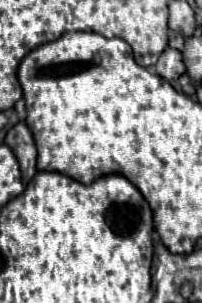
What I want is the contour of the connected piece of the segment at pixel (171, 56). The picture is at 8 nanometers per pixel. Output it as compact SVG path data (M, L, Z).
M168 47L168 49L160 55L158 63L154 65L154 71L156 71L160 77L164 77L166 81L178 79L178 77L186 71L186 69L184 69L184 63L182 63L182 53L176 51L176 49L172 49L172 47Z

